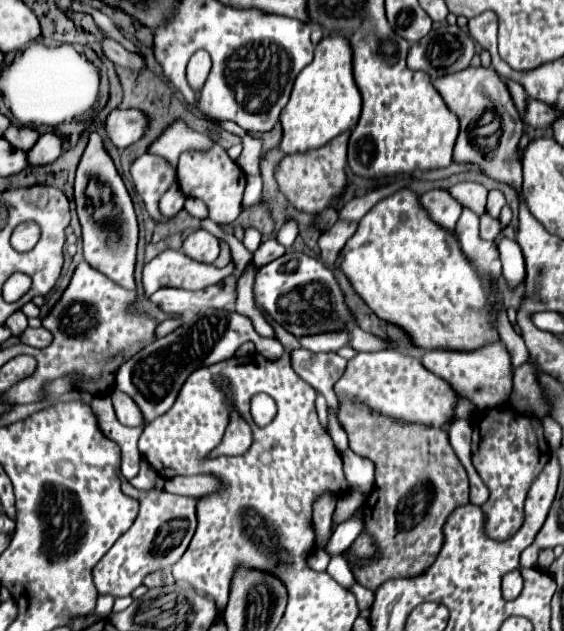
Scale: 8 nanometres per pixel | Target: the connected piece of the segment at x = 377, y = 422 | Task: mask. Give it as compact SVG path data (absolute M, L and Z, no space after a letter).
M342 397L338 399L338 421L348 435L348 445L356 455L370 459L376 467L376 485L366 497L364 505L364 519L366 529L374 537L380 549L380 559L364 561L362 565L354 567L356 581L370 591L376 591L388 579L404 579L404 577L418 577L422 575L438 557L440 547L444 543L442 527L448 515L468 503L468 475L462 467L460 459L456 457L448 433L436 427L424 427L422 423L406 423L386 415L378 415L364 403L356 403L354 399Z

